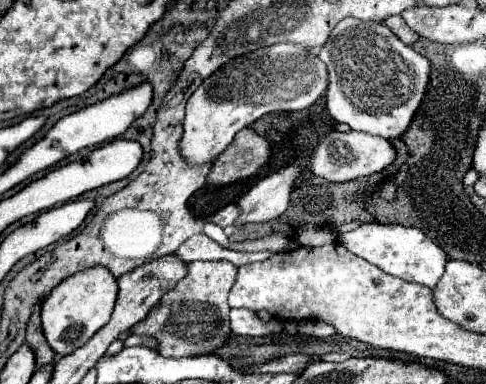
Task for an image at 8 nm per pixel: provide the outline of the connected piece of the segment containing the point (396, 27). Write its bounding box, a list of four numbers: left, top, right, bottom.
[385,16,419,44]

